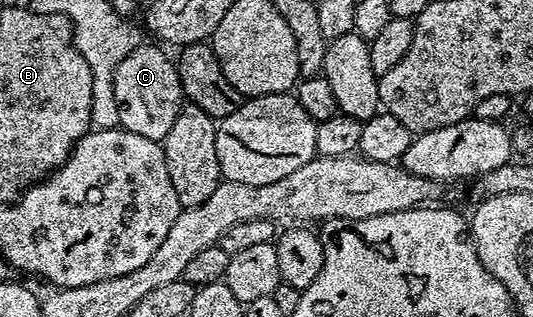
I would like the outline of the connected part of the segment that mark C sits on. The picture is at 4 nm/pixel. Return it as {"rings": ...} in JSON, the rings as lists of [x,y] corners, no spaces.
{"rings":[[[148,42],[141,43],[139,48],[122,58],[114,74],[114,102],[118,102],[119,127],[157,142],[163,142],[166,134],[170,134],[170,126],[174,126],[185,99],[173,57],[171,60],[163,52],[165,49],[160,48],[151,48]]]}

